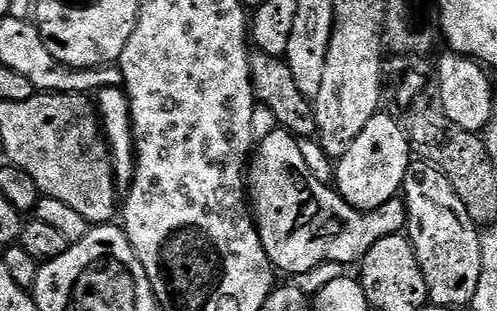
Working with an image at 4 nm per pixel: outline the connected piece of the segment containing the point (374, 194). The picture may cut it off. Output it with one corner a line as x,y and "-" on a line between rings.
378,112
374,118
367,120
367,128
355,136
349,151
344,154
335,166
335,189
345,202
354,211
364,212
378,210
383,204
387,204
393,198
398,197
399,191
405,185
405,174
409,171
411,151
407,136
401,131
401,123
386,112

